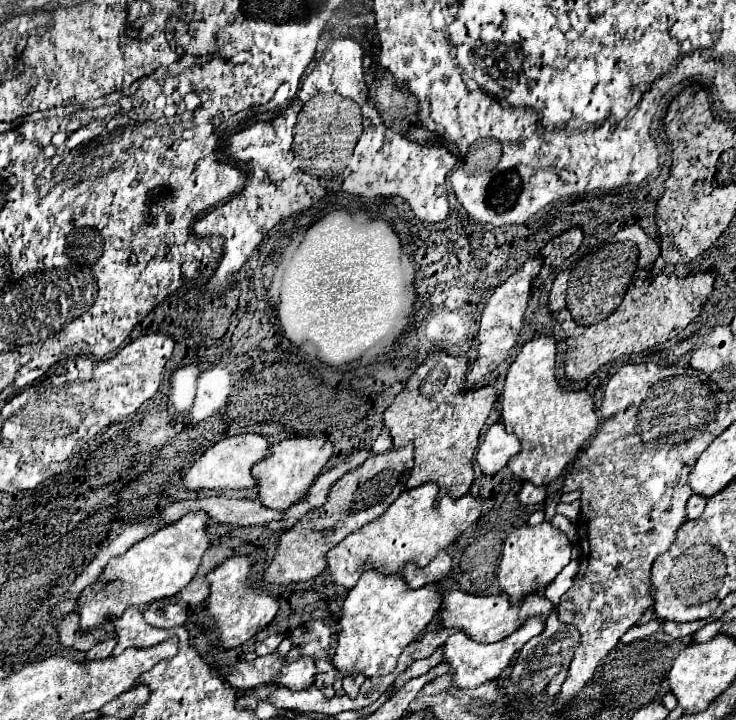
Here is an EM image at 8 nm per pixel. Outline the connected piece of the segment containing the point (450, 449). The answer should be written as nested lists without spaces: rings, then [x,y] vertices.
[[[442,351],[434,353],[414,371],[406,387],[384,413],[384,427],[392,433],[394,447],[404,447],[406,443],[414,445],[414,467],[403,475],[407,490],[432,481],[440,487],[440,493],[458,499],[468,493],[474,481],[474,449],[480,429],[496,401],[496,391],[492,387],[466,391],[462,383],[464,375],[466,357],[452,357]]]

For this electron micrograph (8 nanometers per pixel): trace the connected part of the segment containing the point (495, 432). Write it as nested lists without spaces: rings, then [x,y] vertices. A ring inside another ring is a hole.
[[[494,423],[486,435],[482,445],[476,451],[476,461],[486,475],[496,475],[506,467],[508,459],[520,451],[520,441],[504,431],[502,423]]]

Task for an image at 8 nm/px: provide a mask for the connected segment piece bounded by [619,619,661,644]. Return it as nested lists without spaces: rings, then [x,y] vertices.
[[[656,619],[650,620],[644,625],[634,625],[619,640],[620,644],[632,643],[636,640],[645,639],[658,631],[661,624]]]

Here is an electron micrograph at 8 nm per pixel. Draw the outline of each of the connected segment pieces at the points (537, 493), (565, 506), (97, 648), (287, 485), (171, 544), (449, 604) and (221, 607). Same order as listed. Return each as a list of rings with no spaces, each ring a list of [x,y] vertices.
[[[524,483],[520,493],[518,493],[518,501],[522,505],[536,505],[536,503],[542,503],[546,497],[546,487],[536,487],[536,485],[530,485],[530,483]]]
[[[579,500],[572,503],[560,502],[556,507],[556,513],[567,517],[573,523],[577,523],[578,517],[580,517],[580,507]]]
[[[114,635],[114,637],[110,637],[110,639],[106,639],[106,641],[98,643],[98,645],[94,645],[94,647],[86,653],[86,659],[88,659],[88,661],[94,661],[94,659],[108,659],[110,653],[112,653],[112,649],[116,647],[116,641],[118,641],[118,637]]]
[[[292,437],[272,445],[272,453],[264,457],[264,461],[252,467],[252,477],[256,479],[258,499],[264,507],[274,511],[286,511],[292,503],[302,499],[314,481],[316,475],[324,469],[328,457],[332,455],[332,443],[326,439],[308,439],[308,437]]]
[[[204,511],[188,513],[176,523],[166,525],[154,535],[134,543],[124,555],[110,559],[98,581],[84,589],[76,601],[74,613],[80,615],[80,633],[90,633],[104,627],[110,617],[120,617],[126,607],[148,605],[152,601],[172,597],[184,589],[198,571],[204,551],[210,547],[210,539],[204,531],[206,517],[208,515]]]
[[[444,591],[442,593],[442,607],[438,611],[438,617],[440,617],[440,627],[442,629],[456,627],[456,629],[464,631],[472,641],[494,643],[494,641],[500,641],[502,637],[510,635],[512,631],[516,631],[526,617],[540,615],[540,617],[548,619],[552,607],[554,605],[540,593],[528,595],[520,607],[514,607],[514,605],[510,605],[508,595],[476,597],[476,595],[468,595],[468,593],[462,593],[462,591]]]
[[[230,557],[216,571],[208,573],[206,581],[210,585],[210,595],[206,599],[206,611],[216,621],[218,627],[218,645],[222,649],[232,649],[248,639],[252,639],[260,629],[264,629],[278,611],[278,601],[270,595],[256,595],[248,587],[252,561],[248,557]]]

